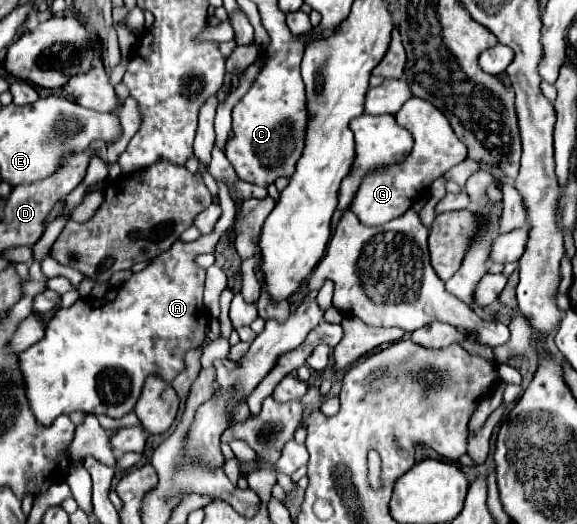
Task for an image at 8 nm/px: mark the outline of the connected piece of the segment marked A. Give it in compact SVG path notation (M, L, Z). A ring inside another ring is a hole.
M218 183L218 189L222 217L218 219L216 231L212 235L202 235L192 243L184 243L178 239L166 253L148 263L142 271L130 275L128 281L108 289L102 299L80 297L70 309L58 309L46 327L44 339L18 353L18 369L22 373L24 391L36 423L52 425L58 415L70 415L74 411L118 419L132 411L148 375L156 373L170 383L184 369L184 353L192 347L202 345L210 317L202 303L206 271L198 267L194 259L200 253L212 253L218 237L236 221L236 207L228 189L224 187L224 183Z

